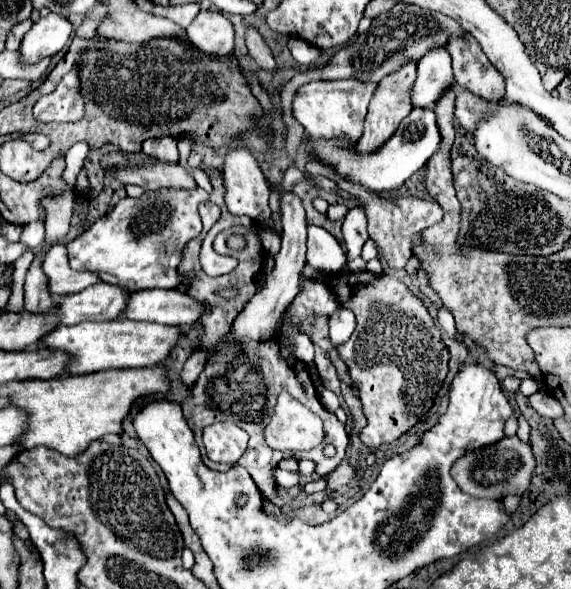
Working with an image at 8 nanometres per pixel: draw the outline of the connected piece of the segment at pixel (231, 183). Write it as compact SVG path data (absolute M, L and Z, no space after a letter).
M236 146L226 152L223 165L224 200L226 200L228 210L238 216L250 216L256 222L268 222L270 220L270 208L268 208L270 186L257 161L254 160L252 152L244 146Z

